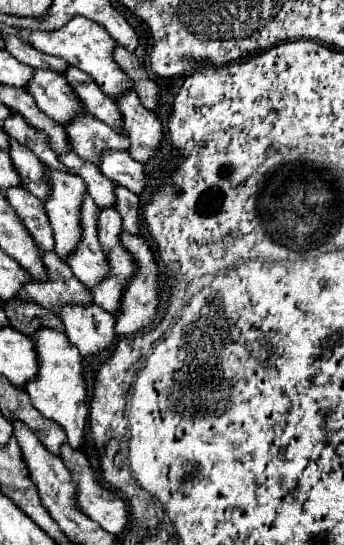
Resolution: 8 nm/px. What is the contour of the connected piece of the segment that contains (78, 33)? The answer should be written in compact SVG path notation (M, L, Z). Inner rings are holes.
M72 18L66 26L62 26L60 30L52 30L52 32L40 32L34 30L30 32L30 42L34 48L52 54L52 56L60 56L66 62L70 62L72 66L80 68L82 72L86 72L88 76L94 78L94 82L100 86L100 90L108 96L118 96L122 90L132 88L130 78L118 70L118 66L112 60L112 50L116 46L116 40L98 24L86 20L86 18Z

